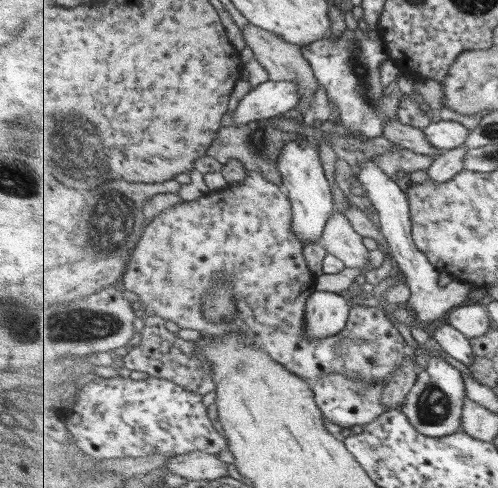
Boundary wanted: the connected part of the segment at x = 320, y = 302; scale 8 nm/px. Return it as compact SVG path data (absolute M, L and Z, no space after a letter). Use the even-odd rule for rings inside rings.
M315 291L308 300L308 312L306 312L306 336L307 338L322 339L341 332L348 323L352 301L347 301L336 292Z

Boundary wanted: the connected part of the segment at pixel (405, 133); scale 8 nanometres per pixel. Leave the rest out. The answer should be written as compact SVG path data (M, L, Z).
M393 119L391 123L385 125L385 138L404 148L409 148L415 152L437 157L443 150L432 145L423 129L417 129L411 125L401 123L399 119Z

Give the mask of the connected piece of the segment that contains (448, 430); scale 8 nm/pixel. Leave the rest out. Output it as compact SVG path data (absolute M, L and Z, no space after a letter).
M441 355L432 356L429 358L427 368L418 373L414 387L400 409L419 432L441 438L461 430L466 398L464 375L457 368L445 362Z

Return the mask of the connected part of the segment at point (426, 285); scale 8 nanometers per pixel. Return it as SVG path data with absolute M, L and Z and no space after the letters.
M366 159L361 162L358 180L366 189L369 199L376 210L376 220L380 232L388 242L393 258L400 270L408 278L407 284L411 287L412 297L407 302L408 306L414 310L419 324L425 327L431 334L440 324L440 319L449 312L463 304L468 304L469 294L474 288L482 289L472 283L454 280L447 286L440 286L440 274L438 268L429 261L425 253L420 251L416 245L412 233L412 213L410 212L410 201L408 193L401 190L401 186L381 168L376 160Z

